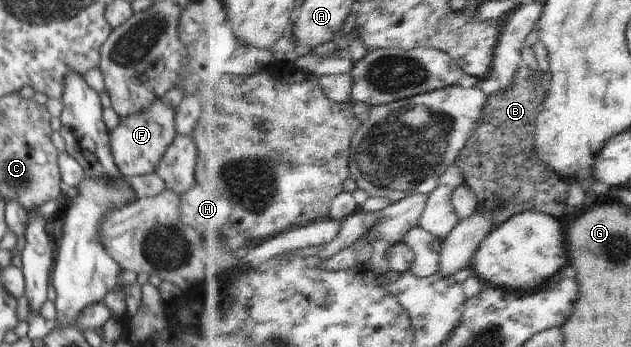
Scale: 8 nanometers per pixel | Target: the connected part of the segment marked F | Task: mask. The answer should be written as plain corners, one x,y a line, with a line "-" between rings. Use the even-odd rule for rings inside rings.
161,98
155,100
149,108
141,110
139,114
131,114
127,118
120,118
119,124
108,130
109,146
113,160
117,164
121,175
139,176
155,172
159,161
176,135
174,125
175,98

